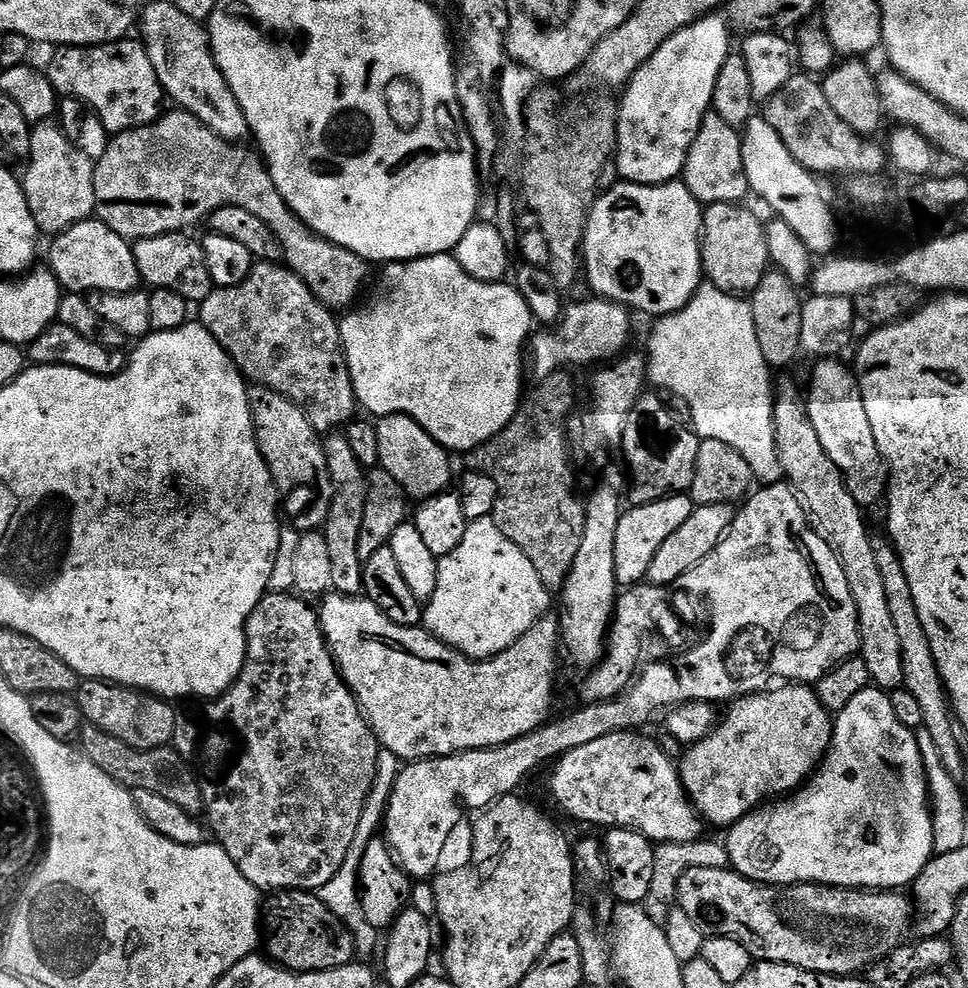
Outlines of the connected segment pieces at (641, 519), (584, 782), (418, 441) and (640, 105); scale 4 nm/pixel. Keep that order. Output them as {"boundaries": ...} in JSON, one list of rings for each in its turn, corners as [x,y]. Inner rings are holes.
{"boundaries":[[[[673,494],[649,504],[638,504],[621,511],[618,534],[614,534],[614,574],[617,585],[636,586],[647,577],[654,554],[662,550],[662,542],[690,518],[694,505],[691,495]]],[[[638,730],[615,731],[561,756],[551,765],[552,773],[548,776],[548,792],[553,802],[580,822],[601,828],[627,828],[642,833],[654,844],[685,844],[701,839],[704,823],[685,794],[679,767],[652,739],[641,734]]],[[[382,416],[379,417],[376,428],[376,452],[380,455],[379,467],[388,472],[398,482],[398,486],[404,492],[405,497],[414,498],[419,502],[427,500],[430,496],[436,496],[449,487],[452,480],[452,464],[448,461],[449,453],[417,420],[411,420],[409,416]]],[[[723,15],[704,16],[662,42],[659,50],[632,75],[622,92],[624,101],[621,99],[618,104],[614,149],[614,168],[616,164],[627,183],[666,184],[683,173],[690,146],[712,107],[716,79],[730,54],[728,32],[730,25]]]]}

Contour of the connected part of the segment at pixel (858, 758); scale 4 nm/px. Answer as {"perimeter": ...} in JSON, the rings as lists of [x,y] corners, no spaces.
{"perimeter":[[[870,686],[862,690],[862,694],[857,694],[851,700],[850,706],[843,708],[835,717],[832,725],[832,744],[811,779],[791,793],[790,798],[781,799],[776,803],[765,803],[750,814],[746,814],[737,824],[727,829],[726,836],[728,836],[728,840],[726,839],[728,864],[737,874],[756,884],[765,886],[829,884],[831,888],[853,890],[904,890],[915,884],[918,874],[922,874],[922,870],[934,855],[934,826],[928,794],[928,777],[924,774],[924,756],[920,753],[917,733],[902,726],[902,722],[898,722],[898,714],[894,714],[891,695],[885,689],[875,686]]]}

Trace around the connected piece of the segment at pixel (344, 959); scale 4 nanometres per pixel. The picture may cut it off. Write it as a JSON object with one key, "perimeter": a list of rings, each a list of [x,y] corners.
{"perimeter":[[[285,890],[267,897],[262,908],[262,952],[289,972],[334,970],[353,963],[358,956],[352,933],[320,901],[319,895],[308,890]]]}

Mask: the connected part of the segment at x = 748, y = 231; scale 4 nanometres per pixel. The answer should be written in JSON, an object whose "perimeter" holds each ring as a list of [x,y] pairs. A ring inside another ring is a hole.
{"perimeter":[[[740,202],[707,205],[700,238],[705,277],[718,290],[733,294],[752,294],[765,279],[767,272],[764,271],[770,267],[765,225],[744,206]]]}

